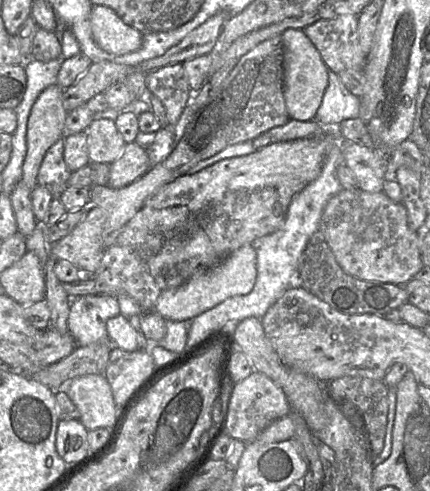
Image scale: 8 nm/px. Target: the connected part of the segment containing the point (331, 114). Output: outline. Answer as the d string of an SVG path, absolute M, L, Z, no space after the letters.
M332 70L328 71L328 86L323 95L322 102L316 112L314 118L323 128L328 128L336 132L336 126L343 120L351 118L359 118L360 99L358 96L352 94L342 83L339 75Z

